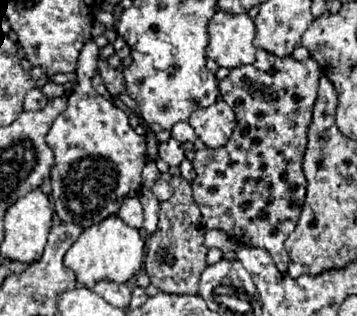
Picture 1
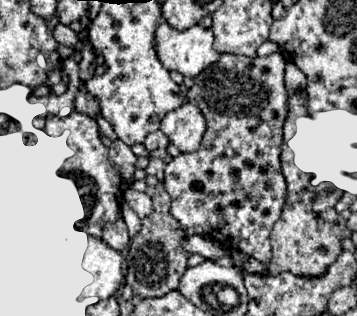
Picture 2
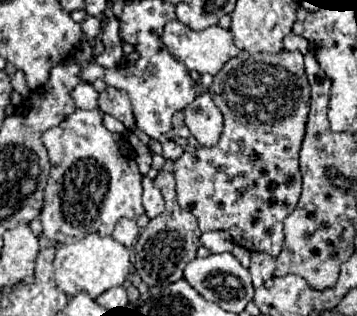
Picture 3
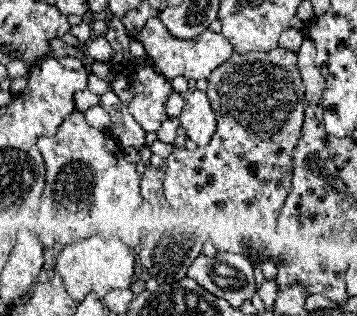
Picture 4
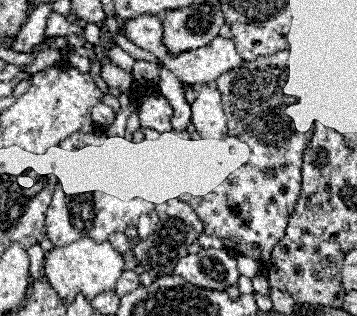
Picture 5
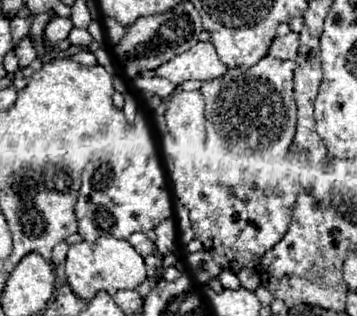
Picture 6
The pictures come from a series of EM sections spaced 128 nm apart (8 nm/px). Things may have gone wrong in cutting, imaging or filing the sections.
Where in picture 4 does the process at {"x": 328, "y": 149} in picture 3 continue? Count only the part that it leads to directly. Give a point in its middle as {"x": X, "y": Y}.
{"x": 322, "y": 214}

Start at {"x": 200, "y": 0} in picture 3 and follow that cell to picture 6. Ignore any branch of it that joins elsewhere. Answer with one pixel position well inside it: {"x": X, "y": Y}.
{"x": 151, "y": 42}

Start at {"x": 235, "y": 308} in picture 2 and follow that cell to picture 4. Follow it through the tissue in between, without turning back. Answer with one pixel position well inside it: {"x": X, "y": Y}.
{"x": 230, "y": 277}

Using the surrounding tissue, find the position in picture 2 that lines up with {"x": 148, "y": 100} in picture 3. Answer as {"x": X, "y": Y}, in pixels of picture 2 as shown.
{"x": 130, "y": 109}

